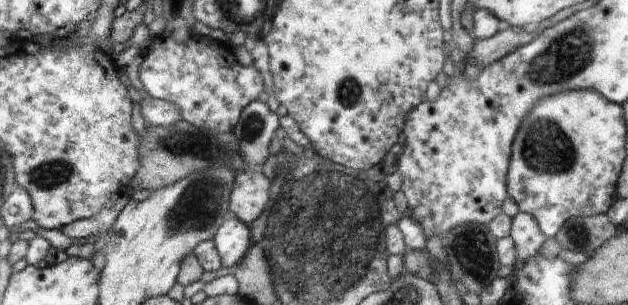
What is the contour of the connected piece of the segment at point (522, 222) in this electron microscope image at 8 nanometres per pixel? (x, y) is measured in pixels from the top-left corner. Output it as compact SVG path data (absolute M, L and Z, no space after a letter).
M519 212L511 218L510 237L518 254L515 268L520 268L522 262L526 262L526 258L539 254L542 245L548 245L548 240L542 234L538 222L528 213Z

